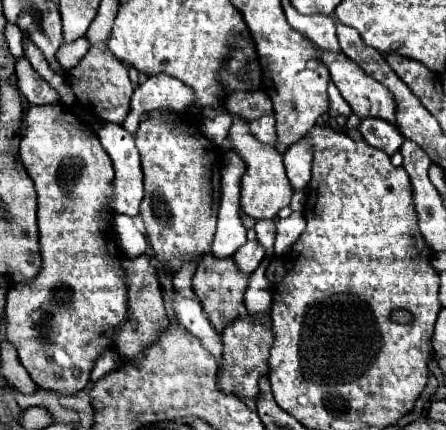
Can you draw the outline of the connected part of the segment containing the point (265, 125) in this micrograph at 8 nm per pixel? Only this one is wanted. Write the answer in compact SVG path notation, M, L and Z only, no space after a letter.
M273 113L263 115L263 117L259 117L259 119L253 119L249 126L251 134L255 135L259 141L275 145L277 133L275 133L275 115L273 115Z

